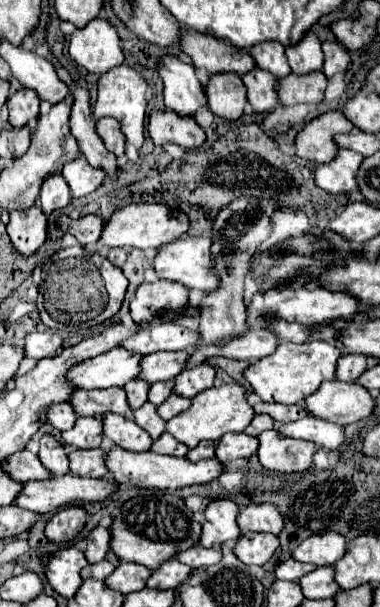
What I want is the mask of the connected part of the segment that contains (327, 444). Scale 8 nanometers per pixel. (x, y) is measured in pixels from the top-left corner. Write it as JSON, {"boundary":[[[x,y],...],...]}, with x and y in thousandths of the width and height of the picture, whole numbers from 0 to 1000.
{"boundary":[[[805,685],[774,699],[737,699],[732,712],[742,712],[747,718],[821,725],[832,735],[853,741],[889,741],[911,725],[905,702],[868,699],[832,685]]]}

